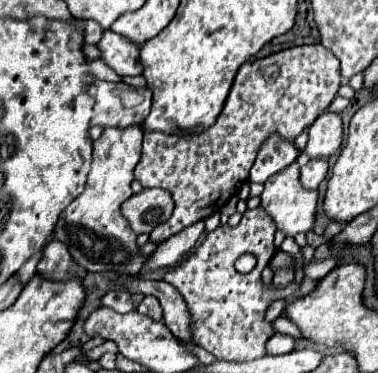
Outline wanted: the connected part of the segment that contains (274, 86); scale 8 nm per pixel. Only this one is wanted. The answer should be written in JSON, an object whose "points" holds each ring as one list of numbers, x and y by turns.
{"points":[[321,44,295,46,265,58,247,60,235,76,223,112,207,132,193,136,145,132,141,160,135,166,135,180,139,180,141,186,165,188,175,198,171,218,157,226,149,234,149,240,159,244,183,228,219,212,247,182,263,142,271,134,279,134,289,142,295,140,329,108,339,86,339,62,333,52]]}

